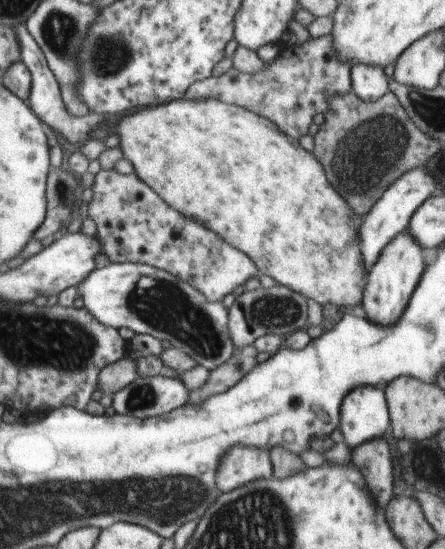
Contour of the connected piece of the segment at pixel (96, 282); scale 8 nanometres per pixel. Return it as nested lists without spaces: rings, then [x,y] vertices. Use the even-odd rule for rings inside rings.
[[[106,261],[100,267],[92,270],[76,288],[78,288],[76,296],[82,298],[84,308],[95,316],[100,324],[111,328],[128,328],[135,335],[148,334],[160,341],[170,342],[173,348],[178,348],[184,354],[192,356],[192,360],[206,368],[208,372],[212,372],[214,368],[228,362],[233,356],[234,344],[232,344],[232,338],[228,332],[228,308],[224,306],[223,302],[208,302],[194,286],[172,276],[166,270],[146,264]]]

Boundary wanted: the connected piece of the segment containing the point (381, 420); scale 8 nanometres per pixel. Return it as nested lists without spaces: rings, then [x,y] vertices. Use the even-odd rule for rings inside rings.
[[[356,388],[344,400],[338,424],[350,450],[386,434],[390,428],[389,411],[380,388]]]

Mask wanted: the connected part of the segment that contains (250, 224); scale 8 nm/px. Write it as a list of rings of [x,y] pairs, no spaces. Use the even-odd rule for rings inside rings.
[[[178,98],[172,104],[166,106],[150,106],[148,110],[142,110],[138,114],[132,113],[123,116],[114,124],[114,134],[118,135],[120,145],[118,148],[122,150],[124,158],[132,163],[134,172],[144,181],[144,184],[154,189],[171,208],[183,213],[184,217],[191,217],[196,222],[204,224],[208,230],[216,232],[220,238],[224,238],[224,242],[228,242],[230,246],[238,248],[240,252],[244,252],[246,256],[250,256],[250,260],[256,264],[256,268],[262,272],[262,275],[269,276],[278,284],[294,290],[297,294],[306,296],[306,299],[312,299],[318,302],[321,307],[326,304],[334,304],[344,309],[359,310],[362,303],[362,292],[367,282],[367,272],[364,270],[364,260],[360,254],[358,243],[358,230],[364,216],[356,216],[356,212],[348,206],[348,202],[332,188],[328,183],[326,172],[316,160],[311,152],[307,152],[300,144],[287,137],[281,132],[276,124],[270,120],[254,114],[246,108],[234,106],[234,104],[226,104],[220,100],[210,98],[209,100],[188,100],[188,98]]]

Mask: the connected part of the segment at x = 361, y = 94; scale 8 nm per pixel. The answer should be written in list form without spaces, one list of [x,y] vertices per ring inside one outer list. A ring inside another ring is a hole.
[[[356,64],[351,68],[352,92],[364,102],[376,102],[390,92],[389,78],[382,66]]]

